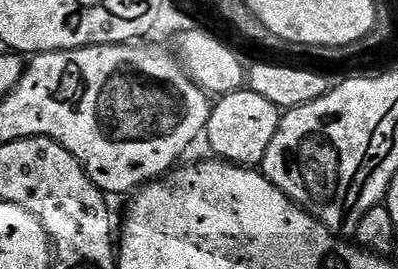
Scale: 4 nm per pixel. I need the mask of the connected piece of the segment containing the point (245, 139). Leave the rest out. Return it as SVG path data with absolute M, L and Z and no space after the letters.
M241 90L234 93L221 95L213 103L212 113L208 119L206 129L206 141L212 147L211 155L230 164L239 164L241 166L260 166L263 165L266 150L270 150L270 141L280 125L281 109L274 106L274 102L266 102L262 94L251 90Z

